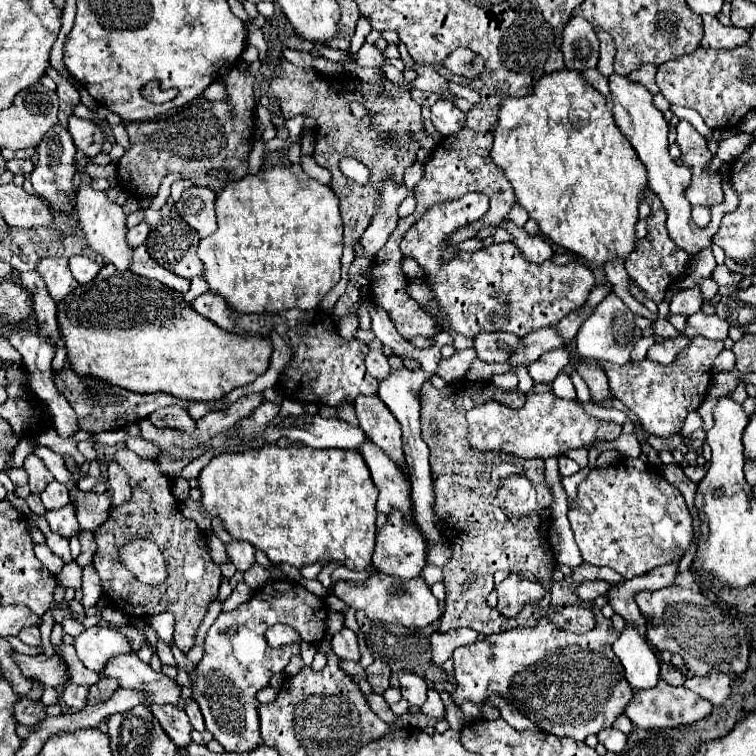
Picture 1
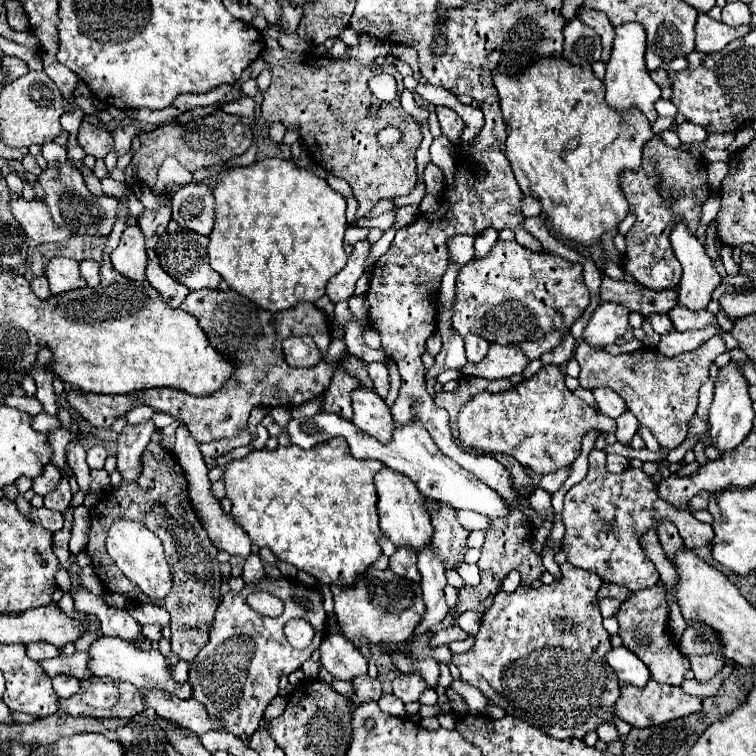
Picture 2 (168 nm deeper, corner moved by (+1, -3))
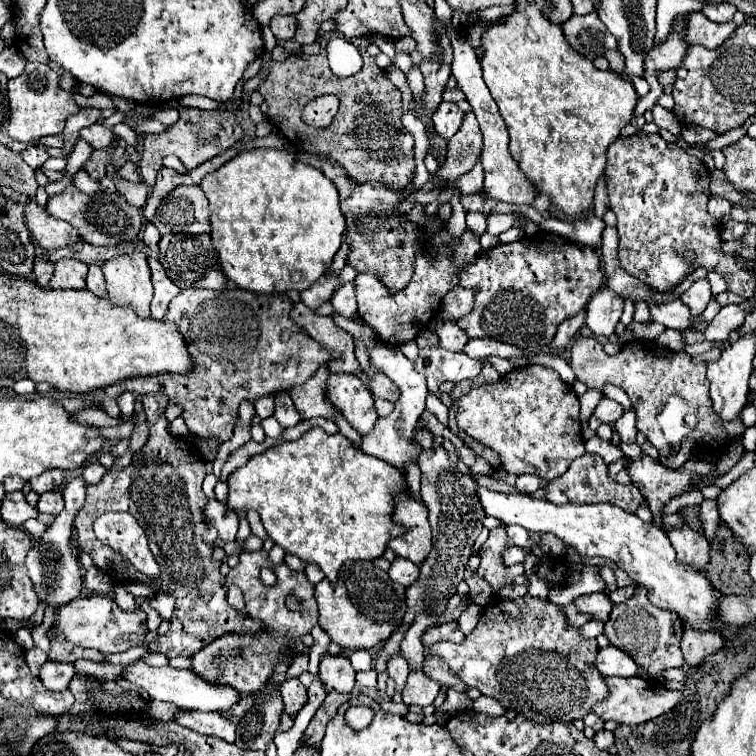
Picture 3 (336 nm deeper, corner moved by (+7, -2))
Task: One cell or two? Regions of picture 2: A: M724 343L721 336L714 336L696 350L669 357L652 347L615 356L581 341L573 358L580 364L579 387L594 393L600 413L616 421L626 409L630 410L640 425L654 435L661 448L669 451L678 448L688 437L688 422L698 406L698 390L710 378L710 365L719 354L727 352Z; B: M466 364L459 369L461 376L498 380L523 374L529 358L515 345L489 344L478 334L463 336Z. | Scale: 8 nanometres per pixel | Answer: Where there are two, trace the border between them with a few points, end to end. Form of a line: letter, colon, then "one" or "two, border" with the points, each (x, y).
A: two, border (591, 390), (596, 387), (610, 387), (621, 397), (627, 408)
B: two, border (490, 344), (486, 353), (479, 361), (476, 363), (467, 361)

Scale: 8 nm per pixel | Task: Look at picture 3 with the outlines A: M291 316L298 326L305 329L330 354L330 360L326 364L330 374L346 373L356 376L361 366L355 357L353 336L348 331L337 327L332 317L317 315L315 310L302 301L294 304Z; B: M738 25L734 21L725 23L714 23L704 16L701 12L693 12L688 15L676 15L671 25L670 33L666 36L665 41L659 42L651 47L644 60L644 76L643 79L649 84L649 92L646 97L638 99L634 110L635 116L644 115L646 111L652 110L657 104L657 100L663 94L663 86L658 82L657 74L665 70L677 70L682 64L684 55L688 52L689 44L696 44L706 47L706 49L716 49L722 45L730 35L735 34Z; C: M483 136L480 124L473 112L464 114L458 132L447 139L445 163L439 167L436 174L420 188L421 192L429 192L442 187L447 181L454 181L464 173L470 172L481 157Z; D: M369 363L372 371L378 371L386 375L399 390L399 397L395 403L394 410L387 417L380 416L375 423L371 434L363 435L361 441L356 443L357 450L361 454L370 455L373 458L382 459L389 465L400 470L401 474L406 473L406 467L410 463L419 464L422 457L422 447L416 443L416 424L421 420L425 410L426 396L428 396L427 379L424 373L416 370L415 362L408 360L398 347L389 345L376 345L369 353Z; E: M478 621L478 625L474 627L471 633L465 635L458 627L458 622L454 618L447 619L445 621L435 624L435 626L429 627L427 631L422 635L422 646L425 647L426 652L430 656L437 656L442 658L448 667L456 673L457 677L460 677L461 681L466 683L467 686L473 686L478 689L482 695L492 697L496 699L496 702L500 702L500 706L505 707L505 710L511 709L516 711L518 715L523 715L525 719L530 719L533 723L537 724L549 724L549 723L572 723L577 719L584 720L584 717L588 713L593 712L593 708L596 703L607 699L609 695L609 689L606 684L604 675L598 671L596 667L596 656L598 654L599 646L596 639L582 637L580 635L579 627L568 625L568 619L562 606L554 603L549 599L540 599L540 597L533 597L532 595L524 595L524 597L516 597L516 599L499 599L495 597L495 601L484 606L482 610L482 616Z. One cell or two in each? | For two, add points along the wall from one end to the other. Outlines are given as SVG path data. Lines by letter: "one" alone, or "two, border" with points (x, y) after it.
A: one
B: two, border (687, 15), (685, 40), (688, 44)
C: one
D: one
E: two, border (465, 635), (459, 643), (447, 640), (435, 642), (427, 652)

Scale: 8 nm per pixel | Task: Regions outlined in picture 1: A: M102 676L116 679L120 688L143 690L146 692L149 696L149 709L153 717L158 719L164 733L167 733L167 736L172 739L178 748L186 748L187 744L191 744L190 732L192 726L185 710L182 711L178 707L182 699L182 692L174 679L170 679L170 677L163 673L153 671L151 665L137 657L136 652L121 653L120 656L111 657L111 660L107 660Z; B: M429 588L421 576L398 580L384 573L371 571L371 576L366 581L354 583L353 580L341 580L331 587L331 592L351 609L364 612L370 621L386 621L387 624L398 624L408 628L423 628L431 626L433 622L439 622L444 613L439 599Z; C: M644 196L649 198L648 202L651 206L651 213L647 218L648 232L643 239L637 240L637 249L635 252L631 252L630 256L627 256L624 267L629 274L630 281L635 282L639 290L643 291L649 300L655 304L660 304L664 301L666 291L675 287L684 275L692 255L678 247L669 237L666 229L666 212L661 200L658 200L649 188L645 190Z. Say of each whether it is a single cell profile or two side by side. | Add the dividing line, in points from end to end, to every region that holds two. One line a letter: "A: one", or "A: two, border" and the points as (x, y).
A: two, border (149, 704), (169, 703), (177, 706)
B: one
C: one

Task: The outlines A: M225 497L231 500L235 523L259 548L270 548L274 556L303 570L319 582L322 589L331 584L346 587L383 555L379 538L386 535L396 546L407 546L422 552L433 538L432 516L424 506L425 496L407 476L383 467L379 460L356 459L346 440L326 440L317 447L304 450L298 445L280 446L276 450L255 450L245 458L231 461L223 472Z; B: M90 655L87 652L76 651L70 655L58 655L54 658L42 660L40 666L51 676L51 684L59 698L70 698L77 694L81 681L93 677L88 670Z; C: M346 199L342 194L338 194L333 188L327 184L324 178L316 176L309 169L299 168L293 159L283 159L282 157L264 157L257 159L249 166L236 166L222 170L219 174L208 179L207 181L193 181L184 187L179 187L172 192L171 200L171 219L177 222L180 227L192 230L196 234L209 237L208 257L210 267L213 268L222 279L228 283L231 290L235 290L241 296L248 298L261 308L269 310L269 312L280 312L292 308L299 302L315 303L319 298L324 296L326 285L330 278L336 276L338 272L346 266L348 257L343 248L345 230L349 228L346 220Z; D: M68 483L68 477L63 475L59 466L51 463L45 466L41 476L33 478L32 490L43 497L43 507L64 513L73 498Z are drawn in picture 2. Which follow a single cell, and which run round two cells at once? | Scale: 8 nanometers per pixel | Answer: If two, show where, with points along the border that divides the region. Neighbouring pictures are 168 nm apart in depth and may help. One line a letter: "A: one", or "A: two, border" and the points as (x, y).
A: two, border (383, 467), (373, 477), (377, 496), (378, 525), (383, 534)
B: two, border (51, 677), (57, 674), (67, 674), (73, 675), (80, 681)
C: two, border (207, 180), (214, 198), (214, 223), (209, 236)
D: two, border (64, 476), (51, 491), (42, 496)

